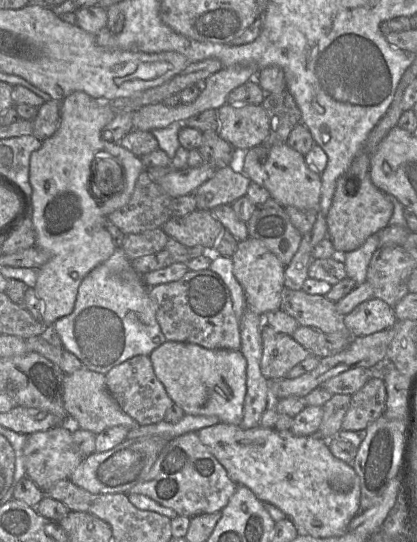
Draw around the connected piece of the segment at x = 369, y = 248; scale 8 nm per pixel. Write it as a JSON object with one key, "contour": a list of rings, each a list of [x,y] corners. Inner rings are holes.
{"contour":[[[374,233],[356,250],[338,254],[344,263],[347,277],[353,279],[357,285],[366,281],[367,269],[373,253],[379,248],[380,235]]]}

